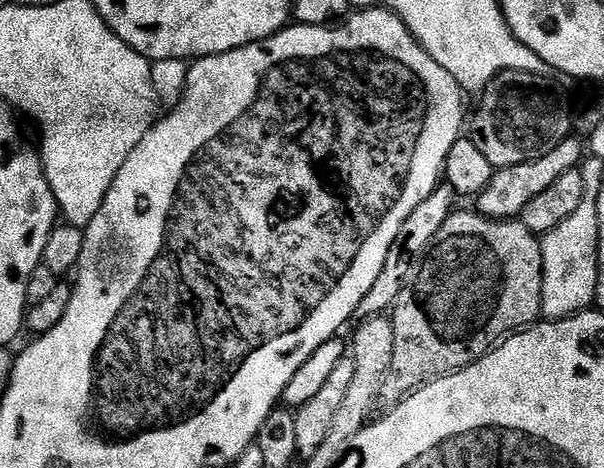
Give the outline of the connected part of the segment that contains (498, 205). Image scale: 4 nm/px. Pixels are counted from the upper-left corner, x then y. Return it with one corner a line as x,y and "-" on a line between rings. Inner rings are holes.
572,135
566,137
561,143
557,143
557,147
553,147
553,151
549,151
549,155
545,155
541,159
533,159
529,163
517,163
510,169
499,169
485,187
485,191
477,198
478,212
492,219
518,218
522,214
523,208
536,195
541,195
541,191
545,191
545,187
549,187
549,183
561,179
561,175
565,175
565,171
576,168
584,160
585,152
583,153
582,144
584,145
584,142
578,136

